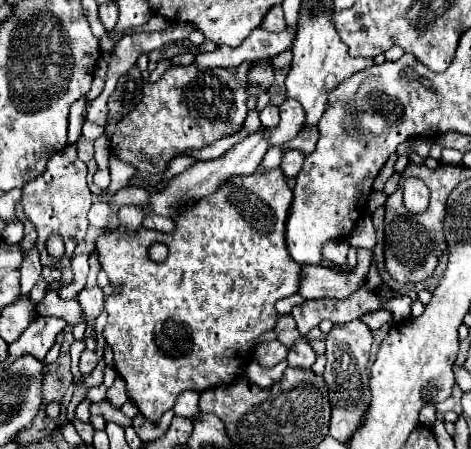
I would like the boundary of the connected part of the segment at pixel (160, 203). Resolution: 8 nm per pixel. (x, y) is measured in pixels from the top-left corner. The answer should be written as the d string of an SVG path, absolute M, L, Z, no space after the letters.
M259 128L257 132L253 132L251 136L247 136L245 140L241 140L239 144L235 144L227 154L223 154L221 158L215 158L215 160L209 160L209 162L197 162L195 166L187 168L185 172L177 174L169 186L159 192L159 194L151 194L151 206L153 206L153 212L155 214L161 214L161 216L175 216L175 210L181 202L189 202L189 200L197 200L197 198L203 198L203 196L209 196L215 188L221 186L221 182L225 182L227 178L235 176L235 174L253 174L253 170L257 170L257 166L261 164L265 152L269 150L269 140L265 140L265 130L267 128Z

